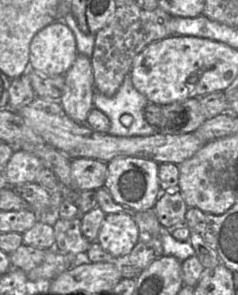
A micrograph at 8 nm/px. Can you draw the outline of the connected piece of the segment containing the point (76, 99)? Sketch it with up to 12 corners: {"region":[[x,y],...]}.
{"region":[[78,53],[64,77],[60,103],[85,123],[94,108],[90,58]]}

